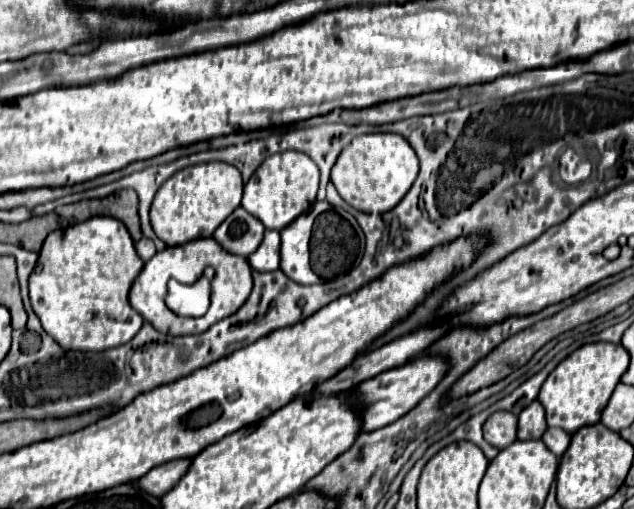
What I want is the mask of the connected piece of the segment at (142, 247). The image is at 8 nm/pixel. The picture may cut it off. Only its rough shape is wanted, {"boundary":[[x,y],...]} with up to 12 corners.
{"boundary":[[148,237],[136,243],[142,261],[156,255],[154,241]]}

